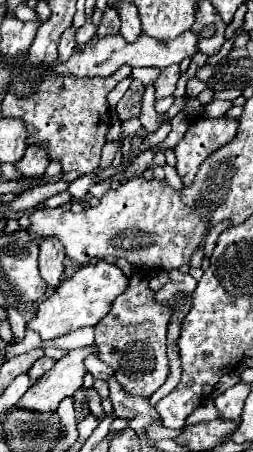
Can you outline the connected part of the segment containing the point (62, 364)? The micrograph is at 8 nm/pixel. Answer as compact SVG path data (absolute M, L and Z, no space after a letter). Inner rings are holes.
M96 345L68 351L44 377L38 379L36 385L26 391L26 395L18 401L18 407L40 413L54 413L62 399L72 397L82 387L86 375L84 359L88 355L98 355Z

